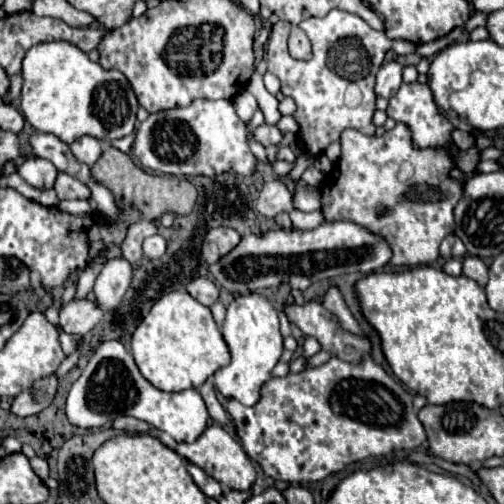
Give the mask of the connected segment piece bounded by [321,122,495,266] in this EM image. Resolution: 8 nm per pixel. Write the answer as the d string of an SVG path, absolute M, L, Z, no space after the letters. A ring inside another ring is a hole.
M397 122L397 126L383 136L365 136L353 128L343 130L341 158L335 166L337 172L327 174L321 184L321 212L325 220L351 220L371 228L371 232L379 232L391 244L391 264L395 266L435 262L439 258L441 240L453 234L453 208L459 204L467 180L449 176L449 170L459 168L463 174L475 174L479 154L495 146L495 140L481 130L475 130L473 136L475 144L469 150L445 146L419 150L413 146L413 134L403 122ZM403 162L413 166L413 174L405 182L399 178Z

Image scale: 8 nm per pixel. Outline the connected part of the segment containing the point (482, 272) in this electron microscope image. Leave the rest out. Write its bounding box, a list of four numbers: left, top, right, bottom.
[463,256,487,288]

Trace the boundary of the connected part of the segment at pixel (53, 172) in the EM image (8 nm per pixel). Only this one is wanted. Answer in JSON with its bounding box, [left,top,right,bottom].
[19,154,57,188]

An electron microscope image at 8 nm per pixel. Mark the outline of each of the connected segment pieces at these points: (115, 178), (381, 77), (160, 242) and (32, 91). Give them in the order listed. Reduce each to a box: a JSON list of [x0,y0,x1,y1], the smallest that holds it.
[[91,148,197,220],[375,60,403,98],[143,234,167,258],[21,42,139,144]]

